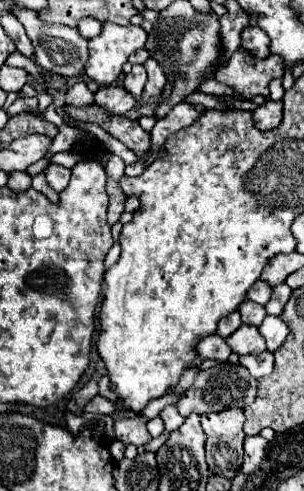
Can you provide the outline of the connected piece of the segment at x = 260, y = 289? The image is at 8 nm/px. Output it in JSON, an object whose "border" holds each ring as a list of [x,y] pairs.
{"border":[[[260,279],[260,281],[254,283],[254,287],[248,291],[248,297],[246,297],[246,299],[252,299],[252,301],[256,301],[256,303],[260,303],[260,305],[266,305],[268,299],[270,299],[270,293],[272,293],[270,285],[266,285],[266,281]]]}

